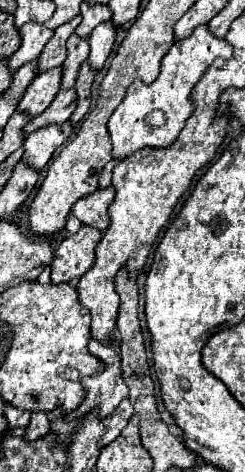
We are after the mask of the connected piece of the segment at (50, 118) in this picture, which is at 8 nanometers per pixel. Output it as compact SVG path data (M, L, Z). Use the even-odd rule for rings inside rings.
M60 89L56 99L50 103L50 107L42 115L34 117L26 125L24 131L28 135L28 133L32 133L32 131L36 131L40 127L46 127L46 125L54 125L54 123L62 125L64 121L70 119L74 109L76 109L76 89Z

